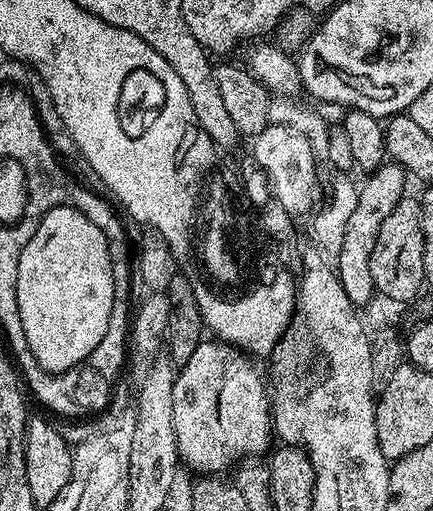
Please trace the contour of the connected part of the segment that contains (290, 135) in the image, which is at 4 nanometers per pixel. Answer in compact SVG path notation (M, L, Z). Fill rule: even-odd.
M269 123L258 136L252 137L251 144L253 144L253 156L257 159L256 167L265 173L271 185L272 195L283 206L283 210L287 210L294 218L300 218L304 212L311 211L310 213L312 213L314 211L313 203L316 202L321 188L317 185L318 157L312 150L311 142L293 128Z

